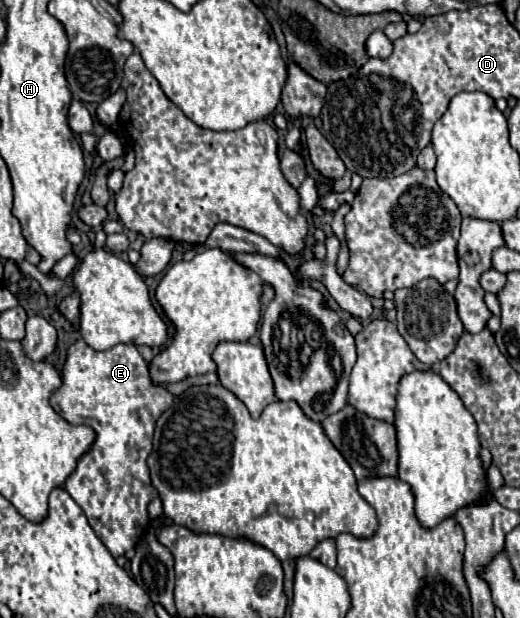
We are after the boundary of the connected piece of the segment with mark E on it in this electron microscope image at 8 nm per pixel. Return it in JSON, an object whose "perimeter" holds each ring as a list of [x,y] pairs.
{"perimeter":[[[84,339],[68,347],[66,363],[62,369],[62,385],[50,397],[50,405],[72,425],[88,425],[94,429],[96,439],[92,447],[78,459],[76,469],[64,483],[64,489],[82,507],[88,517],[90,527],[108,547],[114,557],[130,551],[148,527],[148,503],[158,497],[150,483],[150,471],[146,457],[152,451],[152,433],[158,417],[172,405],[174,397],[166,387],[154,387],[148,373],[148,363],[138,353],[136,345],[116,345],[108,351],[94,351],[84,343]]]}

